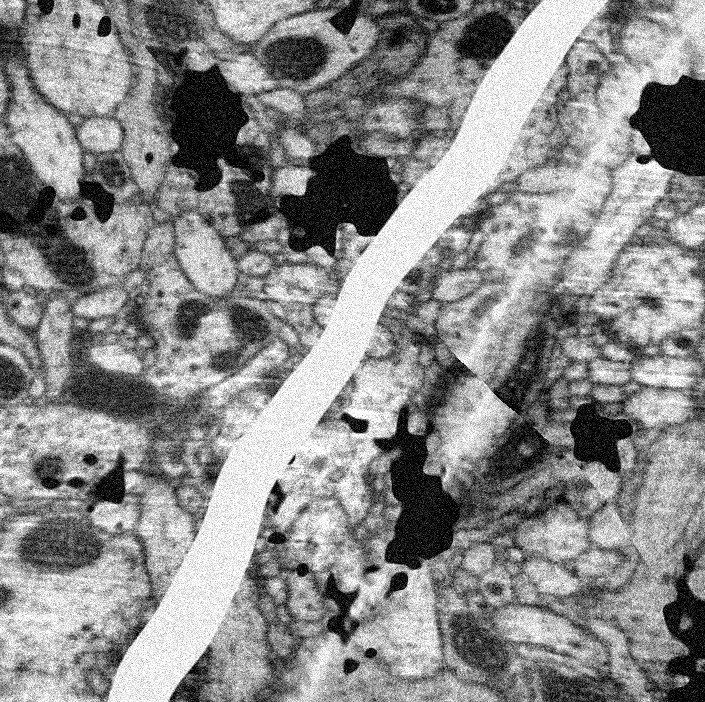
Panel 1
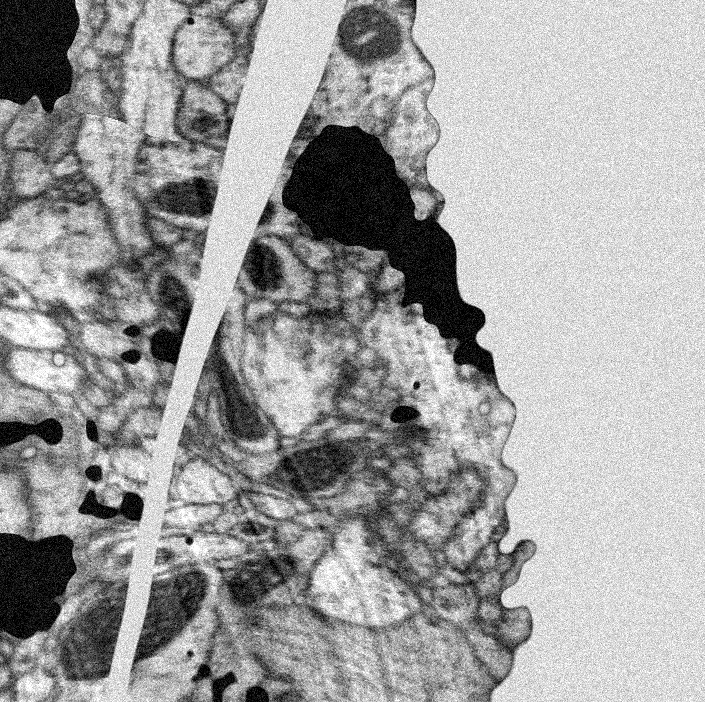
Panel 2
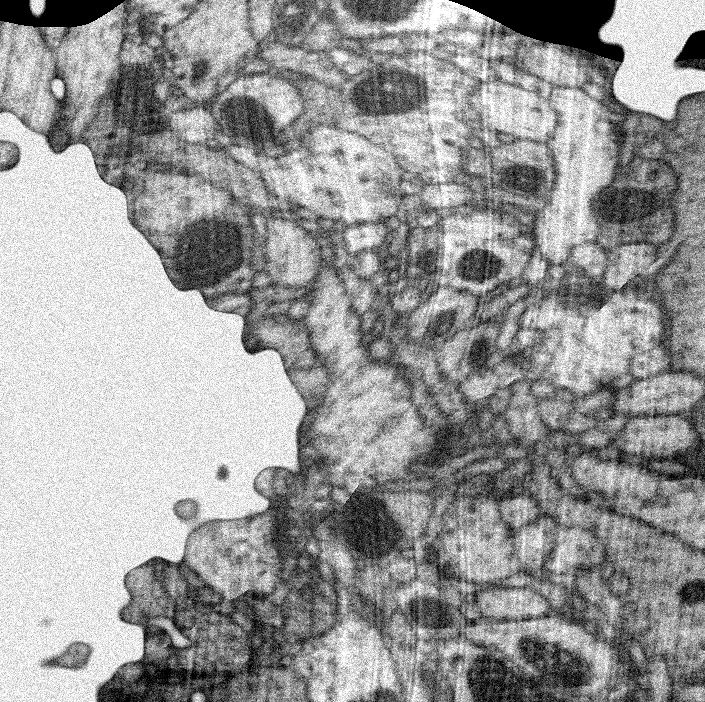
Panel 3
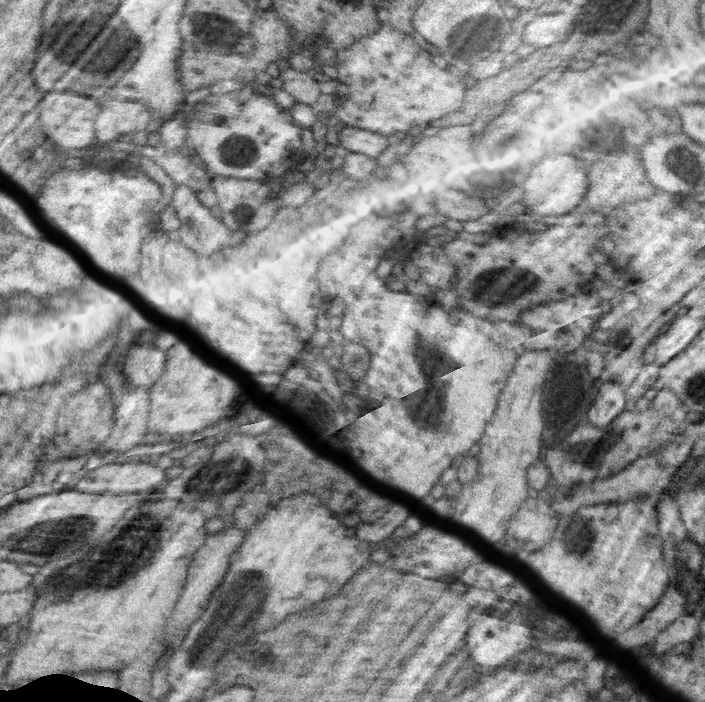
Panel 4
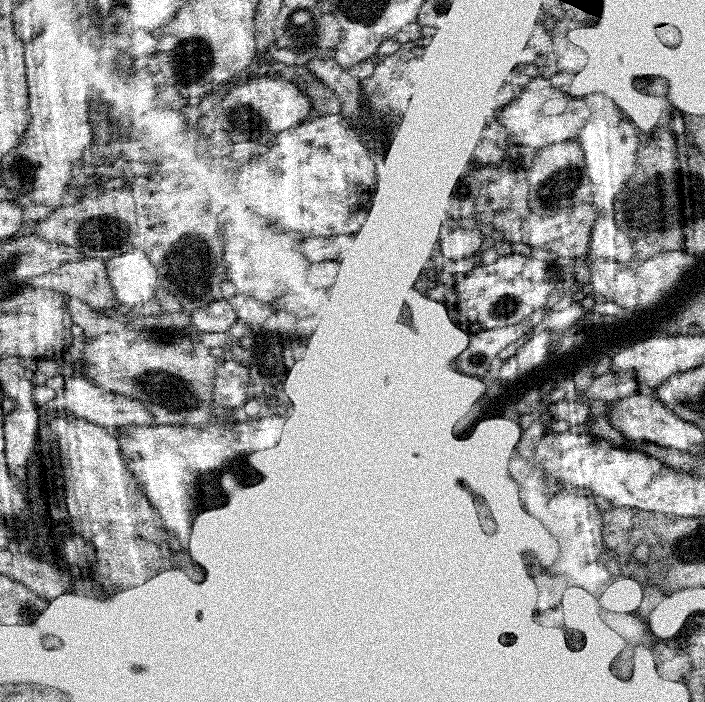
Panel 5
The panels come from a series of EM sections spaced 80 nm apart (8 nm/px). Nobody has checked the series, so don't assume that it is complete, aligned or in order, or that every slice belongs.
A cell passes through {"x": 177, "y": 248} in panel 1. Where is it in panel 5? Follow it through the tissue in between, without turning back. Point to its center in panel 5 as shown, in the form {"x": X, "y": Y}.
{"x": 133, "y": 278}

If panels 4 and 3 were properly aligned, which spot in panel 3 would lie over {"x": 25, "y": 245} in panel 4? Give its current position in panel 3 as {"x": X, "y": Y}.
{"x": 693, "y": 421}

